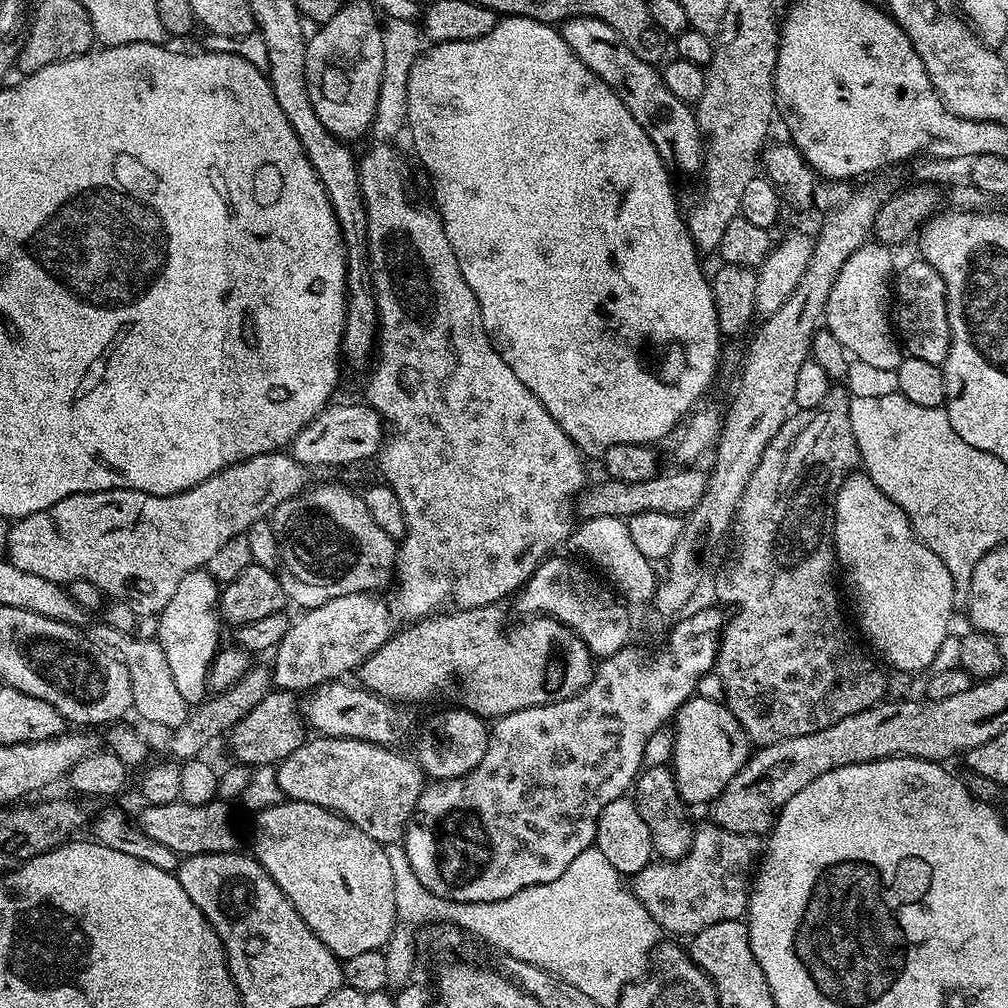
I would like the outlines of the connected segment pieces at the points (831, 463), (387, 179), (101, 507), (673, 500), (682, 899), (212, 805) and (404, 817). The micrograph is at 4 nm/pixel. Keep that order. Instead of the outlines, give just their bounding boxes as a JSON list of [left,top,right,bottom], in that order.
[[715,386,884,746],[358,142,586,622],[6,450,310,616],[579,466,708,520],[630,822,762,938],[138,799,237,856],[276,735,426,844]]

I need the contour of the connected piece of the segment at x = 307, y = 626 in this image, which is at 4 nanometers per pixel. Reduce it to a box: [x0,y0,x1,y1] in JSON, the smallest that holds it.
[270,592,398,694]

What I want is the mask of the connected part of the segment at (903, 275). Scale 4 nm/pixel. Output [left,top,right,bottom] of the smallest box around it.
[894,258,948,365]

